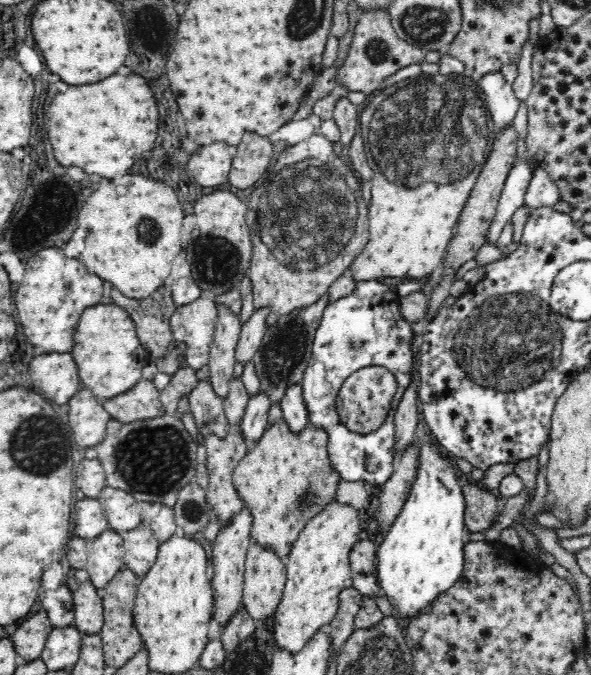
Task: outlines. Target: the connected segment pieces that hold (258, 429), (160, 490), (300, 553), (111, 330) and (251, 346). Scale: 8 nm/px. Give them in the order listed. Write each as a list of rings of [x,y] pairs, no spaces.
[[[261,390],[256,392],[256,396],[250,396],[243,419],[239,423],[243,438],[248,445],[255,444],[266,432],[269,426],[267,420],[270,406],[270,399]]]
[[[166,411],[161,416],[134,420],[129,424],[111,419],[107,424],[107,434],[103,442],[96,444],[95,449],[105,470],[107,486],[130,493],[136,501],[159,503],[174,508],[178,492],[194,481],[197,470],[197,441],[192,439],[176,414]]]
[[[334,500],[314,518],[310,519],[296,540],[290,554],[286,557],[287,582],[282,590],[280,604],[274,612],[274,640],[277,649],[288,650],[296,654],[328,624],[337,613],[339,594],[353,584],[353,571],[351,570],[350,552],[360,541],[358,534],[362,531],[359,511],[352,506],[339,504]]]
[[[98,304],[84,310],[82,320],[74,332],[72,356],[80,370],[82,386],[97,399],[111,399],[128,392],[140,379],[142,368],[152,360],[150,353],[137,337],[132,317],[116,304]]]
[[[268,306],[258,308],[252,312],[252,316],[248,318],[248,322],[241,324],[240,336],[238,338],[235,359],[240,364],[246,364],[253,360],[258,348],[263,341],[264,333],[267,329],[267,318],[270,309]]]

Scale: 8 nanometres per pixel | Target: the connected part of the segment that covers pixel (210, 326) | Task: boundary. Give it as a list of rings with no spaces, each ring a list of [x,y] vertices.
[[[200,297],[189,304],[177,307],[170,317],[172,336],[184,349],[181,360],[196,371],[206,366],[209,361],[216,318],[216,303]]]

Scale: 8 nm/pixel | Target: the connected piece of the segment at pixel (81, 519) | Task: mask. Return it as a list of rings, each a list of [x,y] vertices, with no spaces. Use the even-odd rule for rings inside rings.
[[[80,496],[80,502],[74,504],[76,514],[75,534],[72,536],[91,541],[102,532],[108,531],[109,523],[104,515],[102,504],[97,499]]]

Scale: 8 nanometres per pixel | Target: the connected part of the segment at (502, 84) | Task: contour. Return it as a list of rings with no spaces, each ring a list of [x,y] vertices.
[[[490,72],[478,82],[484,92],[487,109],[493,118],[493,126],[496,131],[513,126],[520,99],[516,97],[513,85],[508,84],[499,72]]]

